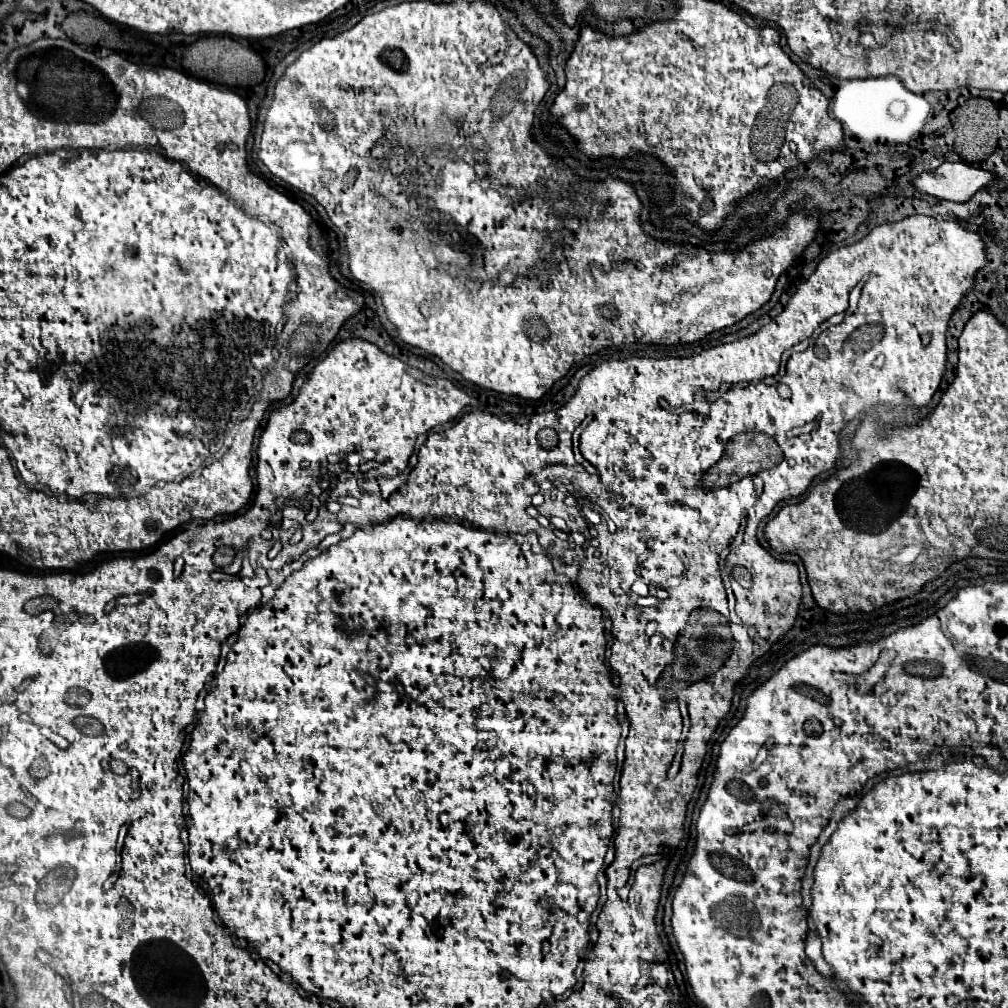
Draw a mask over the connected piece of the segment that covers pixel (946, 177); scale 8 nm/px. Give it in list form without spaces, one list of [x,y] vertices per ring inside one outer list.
[[[945,161],[929,173],[921,173],[913,179],[913,187],[921,193],[935,195],[949,201],[969,201],[975,191],[985,187],[993,175],[989,171],[977,169],[969,163],[949,163]]]

